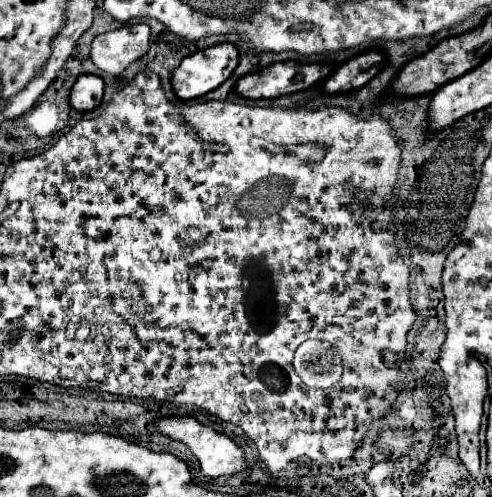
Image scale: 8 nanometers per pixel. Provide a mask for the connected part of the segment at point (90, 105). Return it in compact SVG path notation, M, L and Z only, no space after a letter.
M81 75L71 89L69 103L77 111L93 111L101 105L103 99L103 79L97 75Z

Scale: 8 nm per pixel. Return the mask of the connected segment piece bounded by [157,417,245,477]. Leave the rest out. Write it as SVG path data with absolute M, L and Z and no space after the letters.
M171 417L171 419L159 419L157 421L157 429L161 433L165 433L171 439L177 439L181 443L185 443L193 455L199 459L201 471L207 477L223 477L223 475L233 475L237 471L241 471L245 467L245 457L243 457L243 449L237 447L229 437L217 433L211 427L201 425L197 419L193 417Z

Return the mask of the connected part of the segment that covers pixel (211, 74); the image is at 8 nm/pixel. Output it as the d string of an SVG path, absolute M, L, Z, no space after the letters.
M229 43L197 51L185 57L171 75L173 91L179 99L195 99L217 89L237 67L237 49Z

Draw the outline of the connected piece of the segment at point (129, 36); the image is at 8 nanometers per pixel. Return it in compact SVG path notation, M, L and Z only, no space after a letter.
M137 23L101 33L91 43L91 61L105 73L119 77L149 49L149 25Z

